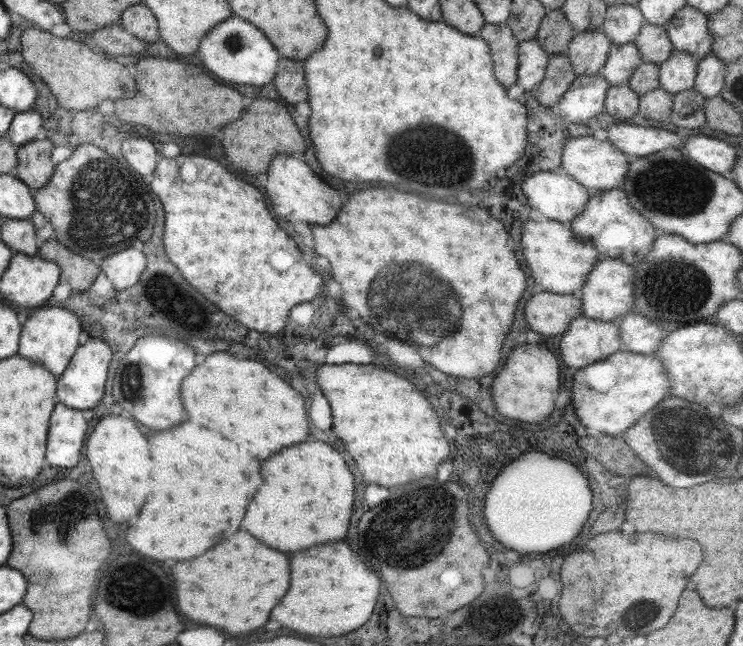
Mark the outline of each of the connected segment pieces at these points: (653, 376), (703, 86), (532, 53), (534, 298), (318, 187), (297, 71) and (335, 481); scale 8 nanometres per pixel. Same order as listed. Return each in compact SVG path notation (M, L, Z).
M619 350L583 370L576 369L572 378L571 402L575 406L575 416L583 426L602 436L619 437L671 392L665 368L655 354L639 356Z
M709 54L697 61L694 89L703 98L713 98L724 85L726 65L717 57Z
M534 39L520 41L517 49L516 84L524 91L539 86L547 68L547 54Z
M547 291L532 294L525 302L524 310L525 324L545 337L562 335L571 319L582 316L579 295Z
M285 154L273 156L269 170L267 170L265 194L271 202L271 210L287 222L297 220L297 222L305 222L305 224L325 226L335 218L335 214L341 206L341 198L333 188L323 184L307 164L291 158L291 156L285 156Z
M279 56L272 83L279 96L285 100L284 104L291 110L297 110L301 102L307 102L308 88L303 76L303 62Z
M299 442L279 450L279 454L261 462L261 478L265 482L255 490L255 498L247 506L241 530L279 552L343 540L353 504L353 474L331 446L323 442Z

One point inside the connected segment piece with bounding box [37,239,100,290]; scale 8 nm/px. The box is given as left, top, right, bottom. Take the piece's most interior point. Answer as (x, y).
(78, 273)

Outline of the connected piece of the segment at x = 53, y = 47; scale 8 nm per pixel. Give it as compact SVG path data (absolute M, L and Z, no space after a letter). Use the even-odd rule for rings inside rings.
M27 28L21 33L20 43L21 56L28 68L33 68L45 82L61 108L87 110L97 106L101 100L114 102L135 94L133 78L124 64L113 61L112 56L107 57L103 52L91 52L83 44L77 44L76 38L65 40L39 28Z

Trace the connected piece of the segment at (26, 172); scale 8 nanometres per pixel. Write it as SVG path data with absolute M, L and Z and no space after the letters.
M43 135L17 146L17 164L12 173L25 186L37 191L47 184L48 178L51 178L51 174L53 174L54 165L49 160L51 149L51 142L45 140Z

